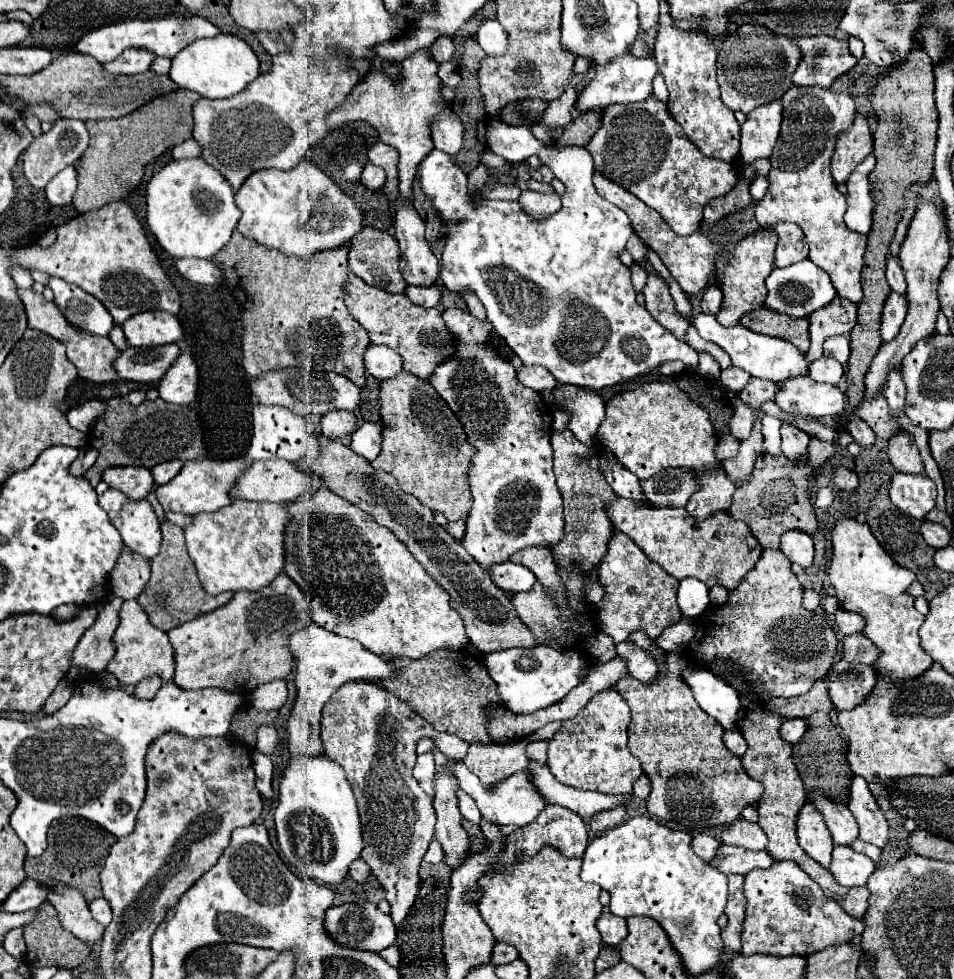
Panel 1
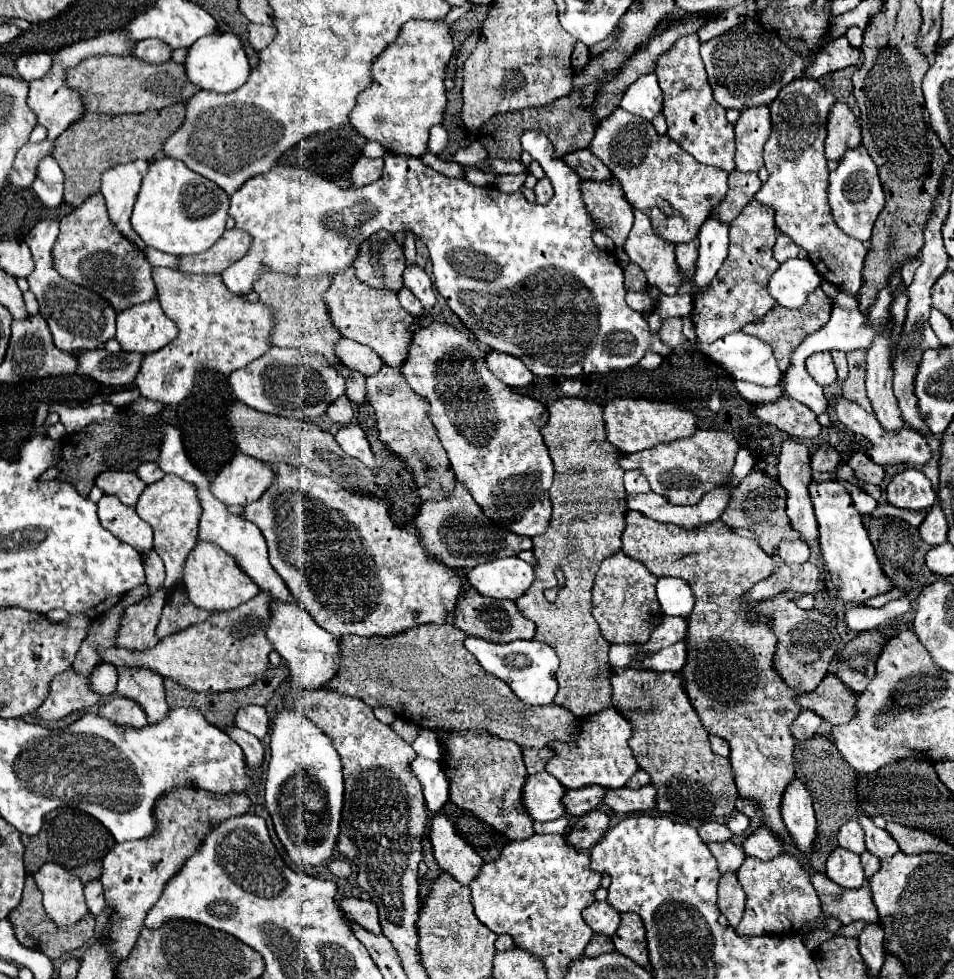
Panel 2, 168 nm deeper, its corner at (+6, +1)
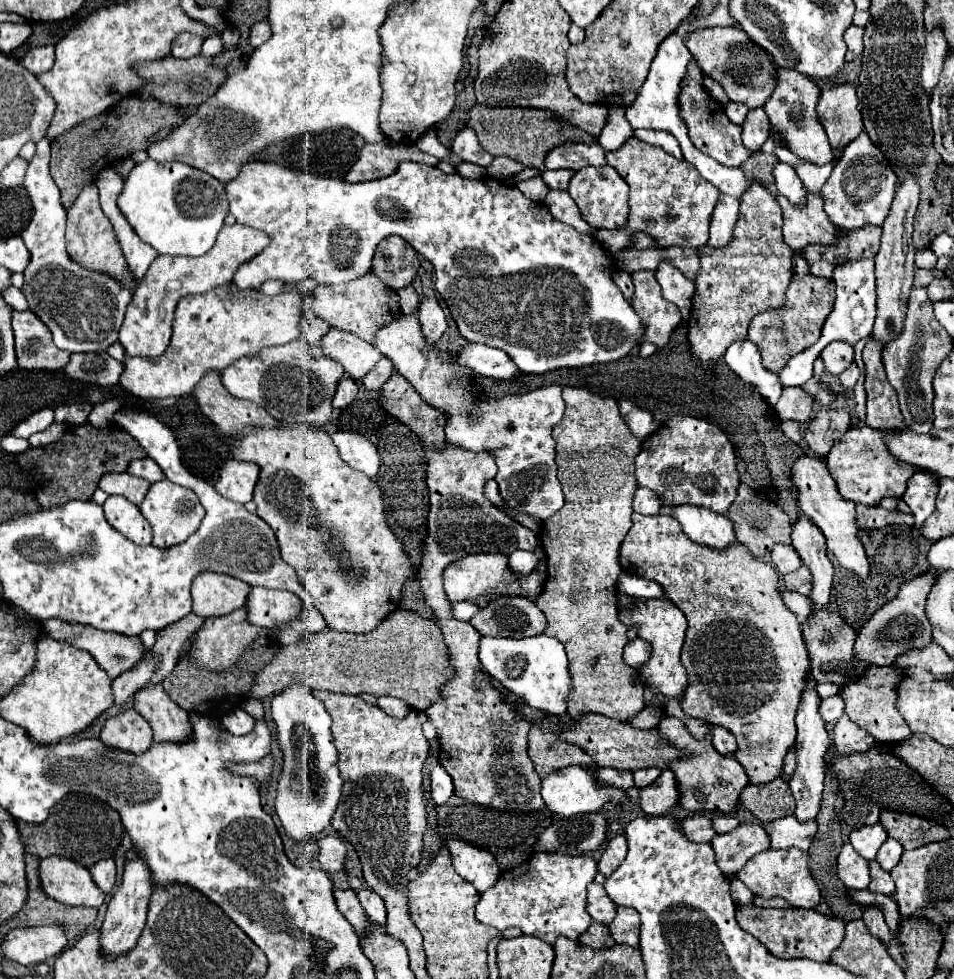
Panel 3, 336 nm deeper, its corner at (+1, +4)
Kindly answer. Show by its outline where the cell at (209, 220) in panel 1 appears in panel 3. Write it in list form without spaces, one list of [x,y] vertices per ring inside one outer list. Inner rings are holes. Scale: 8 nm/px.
[[[145,159],[137,163],[125,179],[125,187],[117,197],[117,207],[131,229],[149,243],[159,255],[205,255],[227,215],[225,187],[215,177],[179,161],[159,163]]]

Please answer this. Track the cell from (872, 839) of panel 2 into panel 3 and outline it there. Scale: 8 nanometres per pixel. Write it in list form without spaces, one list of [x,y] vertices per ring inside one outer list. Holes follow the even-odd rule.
[[[887,839],[881,847],[881,851],[877,853],[877,863],[885,869],[885,871],[891,871],[899,861],[901,861],[901,853],[903,853],[903,847],[901,843],[897,843],[897,839]]]

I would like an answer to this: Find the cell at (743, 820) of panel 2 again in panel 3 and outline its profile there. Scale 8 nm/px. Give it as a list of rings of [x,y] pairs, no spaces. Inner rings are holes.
[[[731,815],[713,817],[713,829],[715,829],[715,833],[719,833],[719,835],[733,831],[737,825],[739,825],[739,821],[737,821],[735,817],[731,817]]]

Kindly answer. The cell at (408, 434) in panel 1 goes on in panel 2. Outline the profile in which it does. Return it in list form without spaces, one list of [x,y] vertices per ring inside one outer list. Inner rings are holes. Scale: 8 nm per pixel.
[[[384,366],[380,374],[366,378],[366,398],[376,410],[378,432],[386,452],[402,462],[418,492],[420,504],[448,498],[448,494],[452,494],[456,486],[456,476],[450,468],[446,450],[438,440],[438,430],[428,414],[428,402],[412,392],[400,370],[392,370],[390,366]]]

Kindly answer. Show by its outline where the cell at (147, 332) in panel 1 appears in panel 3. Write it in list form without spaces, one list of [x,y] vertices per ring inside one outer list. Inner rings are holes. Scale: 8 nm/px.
[[[233,223],[219,231],[213,249],[201,255],[201,259],[173,259],[169,255],[159,255],[149,265],[145,277],[135,287],[133,301],[127,307],[125,321],[119,333],[119,343],[123,345],[125,355],[153,359],[165,353],[171,339],[171,323],[173,323],[173,311],[177,301],[185,295],[205,293],[217,285],[231,283],[237,269],[249,259],[253,259],[255,255],[259,255],[269,243],[271,239],[263,231]]]

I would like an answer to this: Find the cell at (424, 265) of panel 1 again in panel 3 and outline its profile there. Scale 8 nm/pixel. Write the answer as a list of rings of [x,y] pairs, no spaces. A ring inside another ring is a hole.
[[[423,299],[421,307],[419,307],[419,321],[423,327],[423,335],[429,343],[429,347],[433,347],[435,343],[439,343],[439,339],[443,337],[445,329],[447,329],[447,321],[445,321],[445,313],[439,305],[437,299]]]

